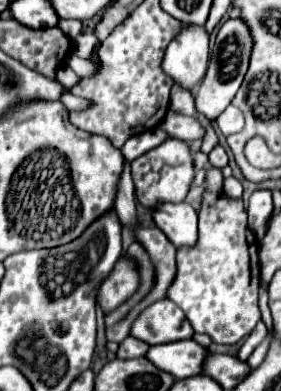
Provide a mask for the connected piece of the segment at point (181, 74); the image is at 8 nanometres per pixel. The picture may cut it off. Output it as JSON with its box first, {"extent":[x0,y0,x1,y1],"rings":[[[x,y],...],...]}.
{"extent":[162,24,208,90],"rings":[[[184,24],[168,44],[162,70],[180,86],[192,90],[208,68],[208,32],[204,26]]]}

